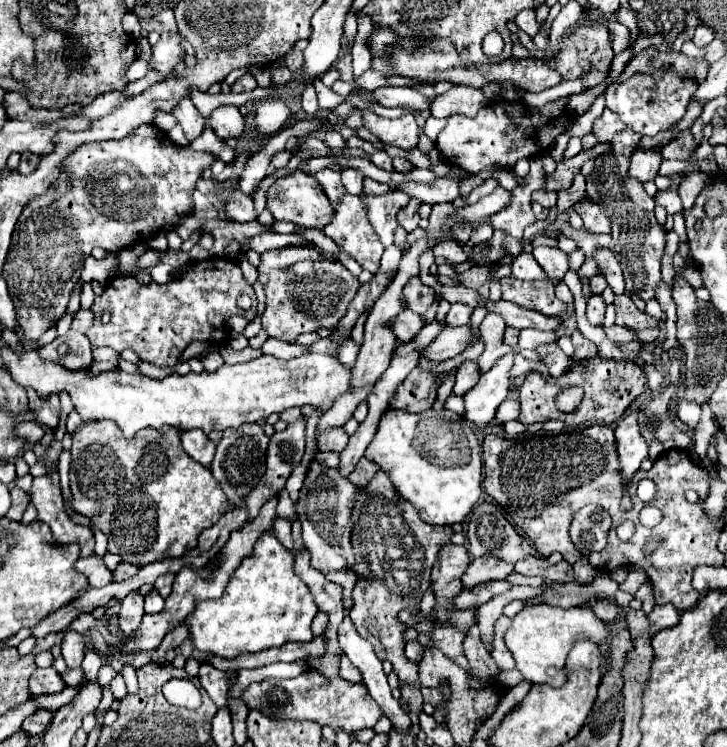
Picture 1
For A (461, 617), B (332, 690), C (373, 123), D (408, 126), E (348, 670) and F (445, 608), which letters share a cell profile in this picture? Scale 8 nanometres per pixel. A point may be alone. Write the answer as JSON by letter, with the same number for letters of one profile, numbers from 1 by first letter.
{"A":1,"B":2,"C":3,"D":3,"E":4,"F":1}

